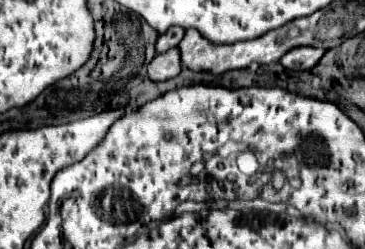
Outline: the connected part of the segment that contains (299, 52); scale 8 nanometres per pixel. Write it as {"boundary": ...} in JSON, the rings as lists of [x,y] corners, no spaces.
{"boundary":[[[302,45],[302,47],[294,47],[290,53],[286,53],[280,59],[280,63],[284,67],[288,67],[288,69],[310,69],[310,67],[314,67],[322,59],[324,53],[326,53],[326,49]]]}

